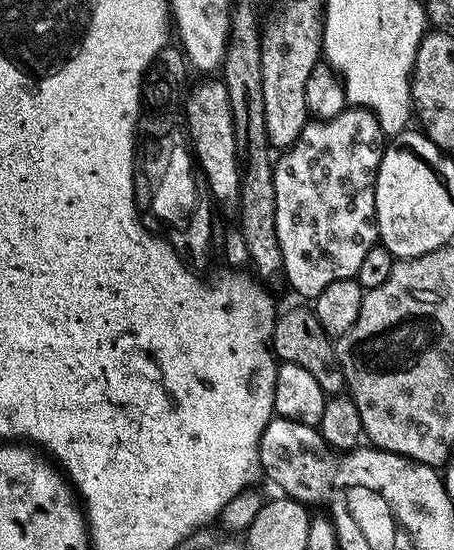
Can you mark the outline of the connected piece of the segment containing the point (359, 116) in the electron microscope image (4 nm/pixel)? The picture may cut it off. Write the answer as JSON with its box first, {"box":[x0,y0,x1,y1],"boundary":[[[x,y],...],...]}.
{"box":[274,108,385,300],"boundary":[[[345,108],[337,116],[322,120],[308,121],[307,127],[297,136],[292,146],[286,147],[283,154],[274,159],[275,168],[275,203],[277,204],[277,240],[281,244],[281,256],[283,257],[282,277],[287,277],[287,282],[300,294],[300,299],[313,300],[321,292],[321,288],[333,284],[333,280],[345,280],[354,278],[357,268],[361,268],[361,260],[365,260],[365,252],[373,248],[379,242],[379,226],[375,223],[375,177],[381,164],[381,156],[385,145],[385,135],[380,128],[374,113],[362,108]]]}

